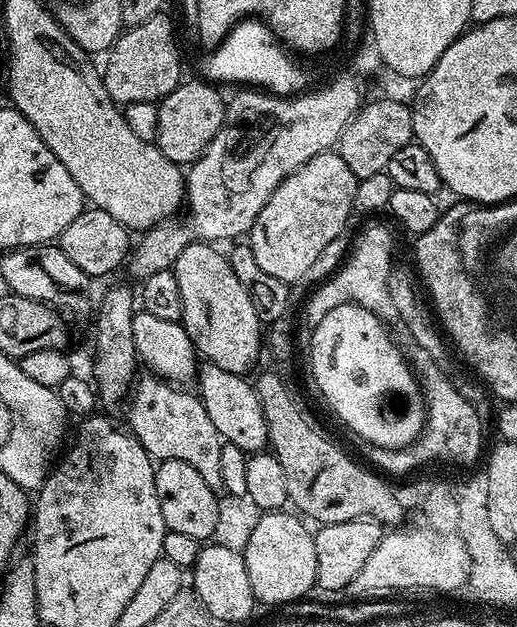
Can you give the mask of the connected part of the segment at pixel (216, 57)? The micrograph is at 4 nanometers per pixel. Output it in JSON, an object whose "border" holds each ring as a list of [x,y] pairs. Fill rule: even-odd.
{"border":[[[250,17],[241,20],[231,30],[226,39],[222,39],[216,47],[212,48],[201,59],[200,78],[214,84],[221,83],[241,83],[245,89],[260,89],[271,95],[299,95],[302,91],[310,86],[309,79],[305,76],[305,71],[292,59],[294,56],[283,46],[280,39],[274,35],[273,30],[269,28],[269,24],[257,17]]]}

